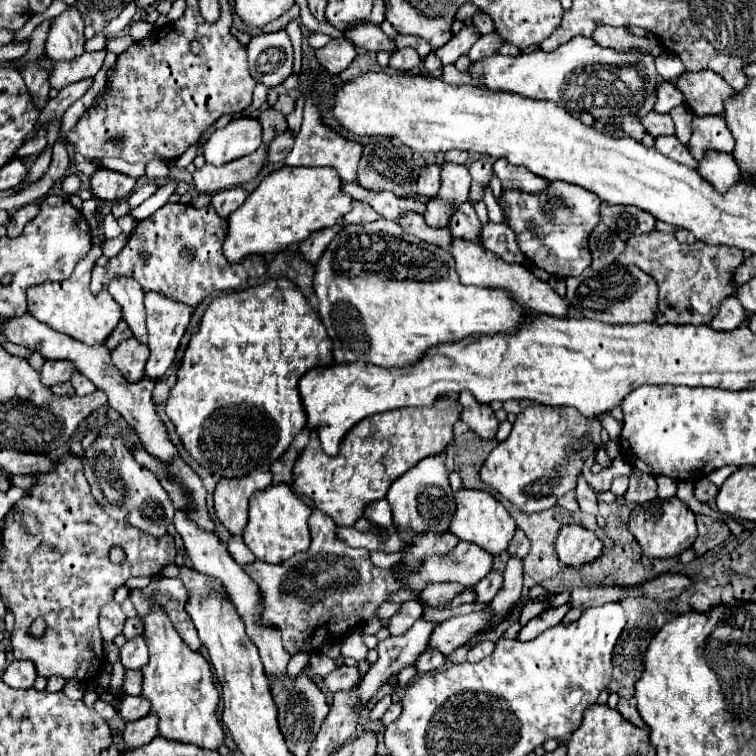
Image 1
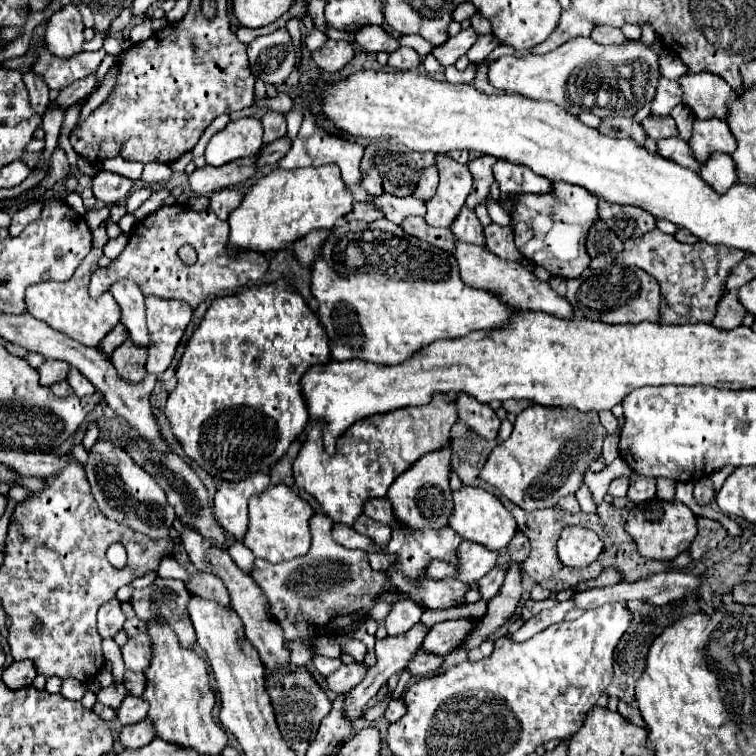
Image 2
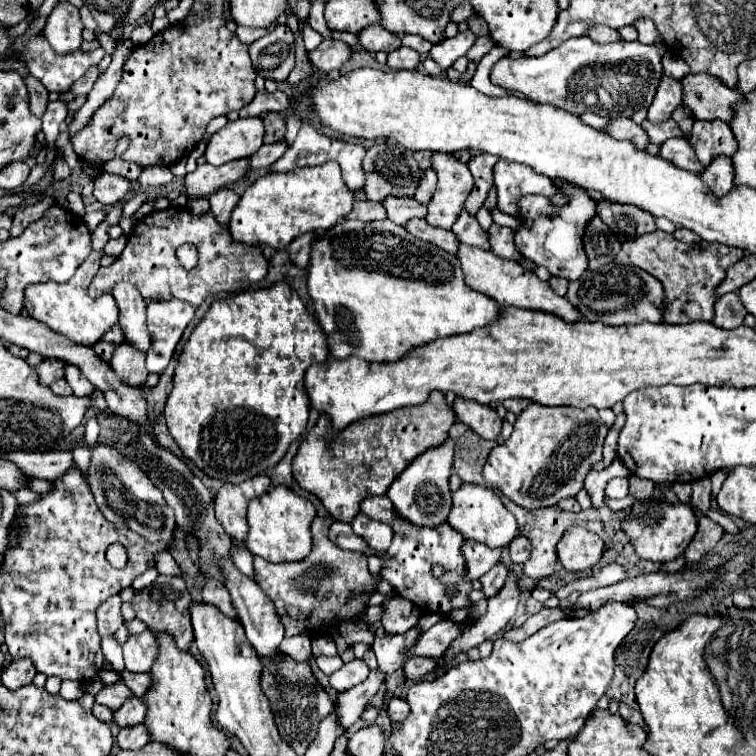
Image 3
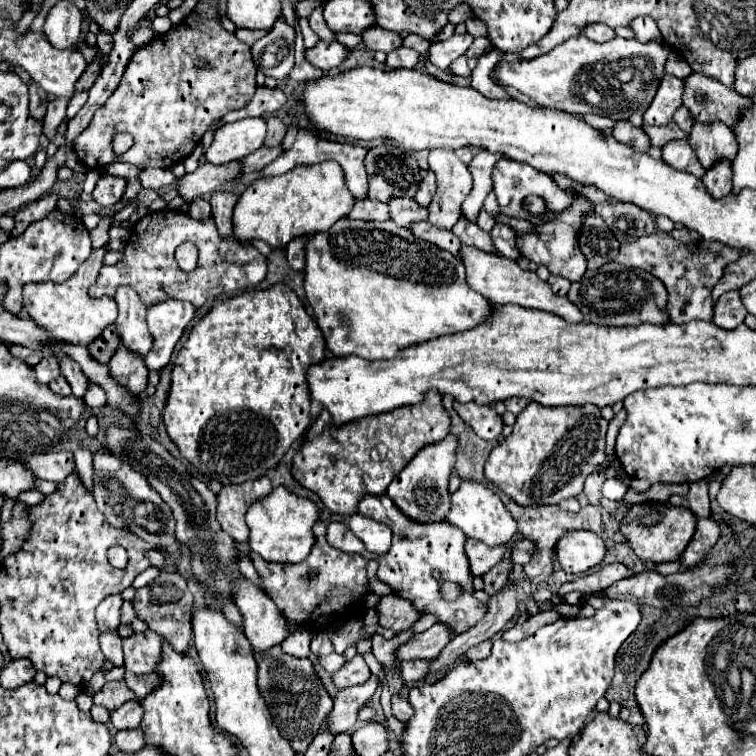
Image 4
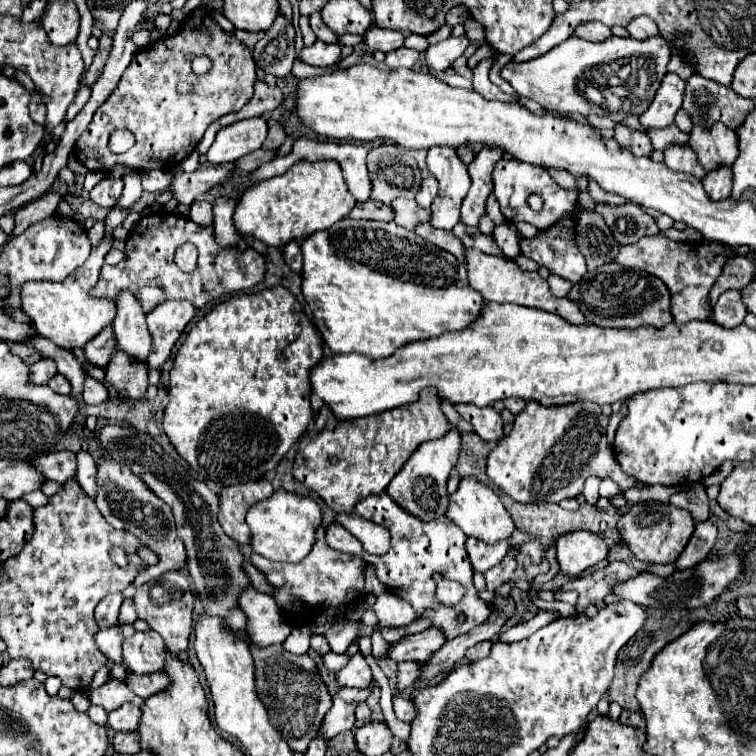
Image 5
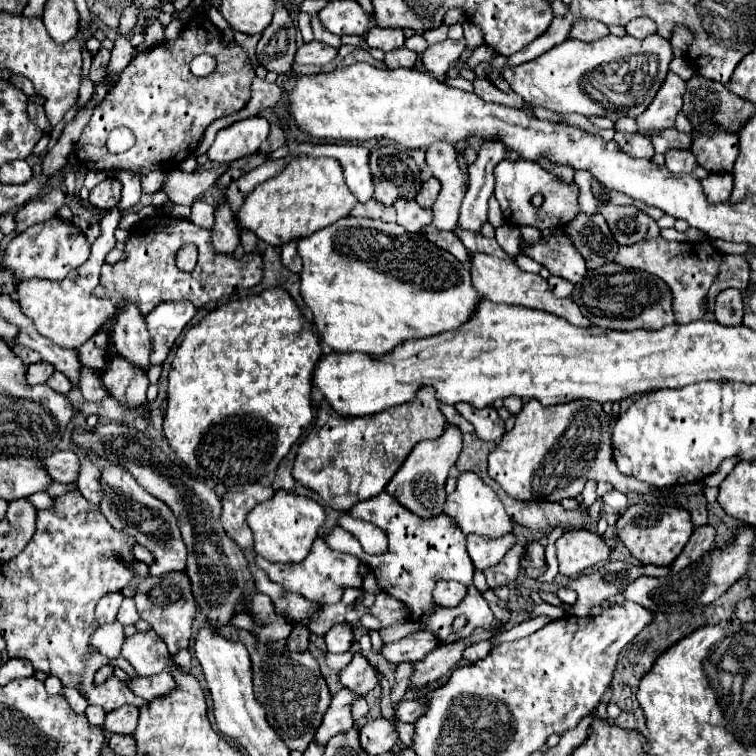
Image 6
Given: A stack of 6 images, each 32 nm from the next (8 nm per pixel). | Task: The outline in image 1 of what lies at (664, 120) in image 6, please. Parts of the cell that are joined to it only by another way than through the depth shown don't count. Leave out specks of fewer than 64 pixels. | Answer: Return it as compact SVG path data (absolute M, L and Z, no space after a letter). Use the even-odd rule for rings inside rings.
M660 80L658 94L656 94L656 104L654 104L654 112L668 114L674 106L678 106L682 102L684 102L684 98L682 98L682 92L678 90L678 86L674 82Z

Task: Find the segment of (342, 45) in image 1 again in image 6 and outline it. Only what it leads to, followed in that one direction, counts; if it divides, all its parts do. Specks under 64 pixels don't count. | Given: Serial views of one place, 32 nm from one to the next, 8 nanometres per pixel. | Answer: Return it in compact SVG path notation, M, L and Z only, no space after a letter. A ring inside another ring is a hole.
M312 40L312 42L304 42L296 54L294 54L294 64L316 64L316 66L324 66L328 64L334 56L336 56L336 48L330 48L330 46L324 46L320 44L318 40Z

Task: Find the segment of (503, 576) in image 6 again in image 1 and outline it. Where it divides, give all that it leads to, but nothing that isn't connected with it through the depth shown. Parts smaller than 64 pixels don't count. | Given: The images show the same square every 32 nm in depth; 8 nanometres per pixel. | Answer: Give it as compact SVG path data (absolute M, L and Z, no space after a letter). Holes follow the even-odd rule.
M498 570L488 572L488 576L484 576L484 578L474 586L474 590L476 590L476 594L478 594L476 602L486 602L486 604L488 604L488 600L492 600L492 598L496 596L500 584L502 584L502 572L498 572Z

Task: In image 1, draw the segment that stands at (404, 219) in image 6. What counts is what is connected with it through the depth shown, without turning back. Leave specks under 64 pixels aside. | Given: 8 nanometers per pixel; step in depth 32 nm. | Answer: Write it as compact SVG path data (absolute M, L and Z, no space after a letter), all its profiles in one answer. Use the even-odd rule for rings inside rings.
M342 184L342 188L350 196L354 196L354 200L368 202L372 208L382 212L382 216L390 218L392 222L398 222L398 218L404 212L422 214L426 208L424 202L418 202L412 198L396 198L392 192L370 192L370 190L364 190L360 184Z

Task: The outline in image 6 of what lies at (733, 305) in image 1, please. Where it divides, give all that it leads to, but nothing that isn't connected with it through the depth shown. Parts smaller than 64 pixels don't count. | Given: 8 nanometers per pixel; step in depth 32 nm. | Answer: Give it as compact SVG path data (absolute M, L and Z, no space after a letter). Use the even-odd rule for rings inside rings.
M726 288L718 294L716 306L714 306L714 316L716 322L724 326L738 326L742 322L744 314L744 302L742 302L742 292L736 288Z

